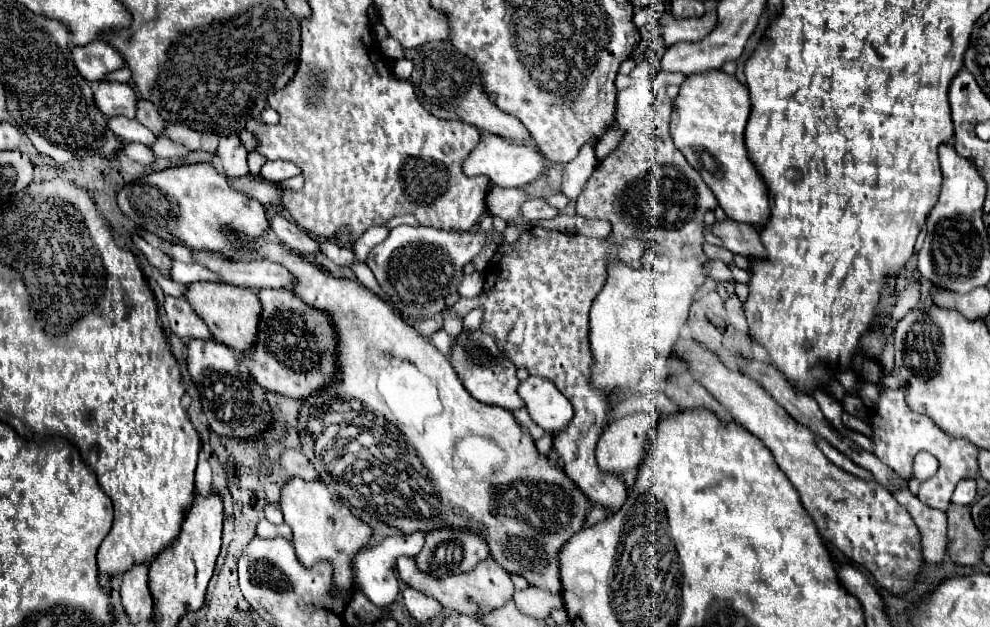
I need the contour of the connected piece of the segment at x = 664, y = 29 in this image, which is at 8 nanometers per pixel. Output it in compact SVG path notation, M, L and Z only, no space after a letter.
M709 10L701 18L677 18L673 12L663 12L659 18L659 32L667 46L677 42L697 42L705 38L717 24L717 12Z

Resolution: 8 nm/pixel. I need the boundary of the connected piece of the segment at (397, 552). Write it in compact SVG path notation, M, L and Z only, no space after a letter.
M415 530L411 534L401 534L401 536L389 536L385 538L379 546L375 548L363 548L353 556L351 562L351 572L353 572L353 586L357 590L361 590L375 606L387 606L391 604L397 594L399 594L399 586L397 586L397 576L393 570L393 562L401 556L415 556L417 550L421 550L425 544L425 532Z

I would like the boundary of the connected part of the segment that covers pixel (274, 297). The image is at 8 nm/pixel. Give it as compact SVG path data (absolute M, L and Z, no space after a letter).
M259 290L261 320L255 344L243 352L243 364L255 382L289 398L307 398L313 390L321 390L333 380L333 328L325 314L309 310L289 290Z

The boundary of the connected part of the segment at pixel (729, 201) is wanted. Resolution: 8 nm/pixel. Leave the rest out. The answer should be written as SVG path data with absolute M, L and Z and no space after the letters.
M709 70L681 84L671 112L671 138L687 162L705 178L705 184L713 190L725 214L753 224L763 222L769 208L765 202L765 186L761 186L761 178L757 178L757 170L753 170L745 154L743 134L749 112L751 100L747 86L723 70Z

